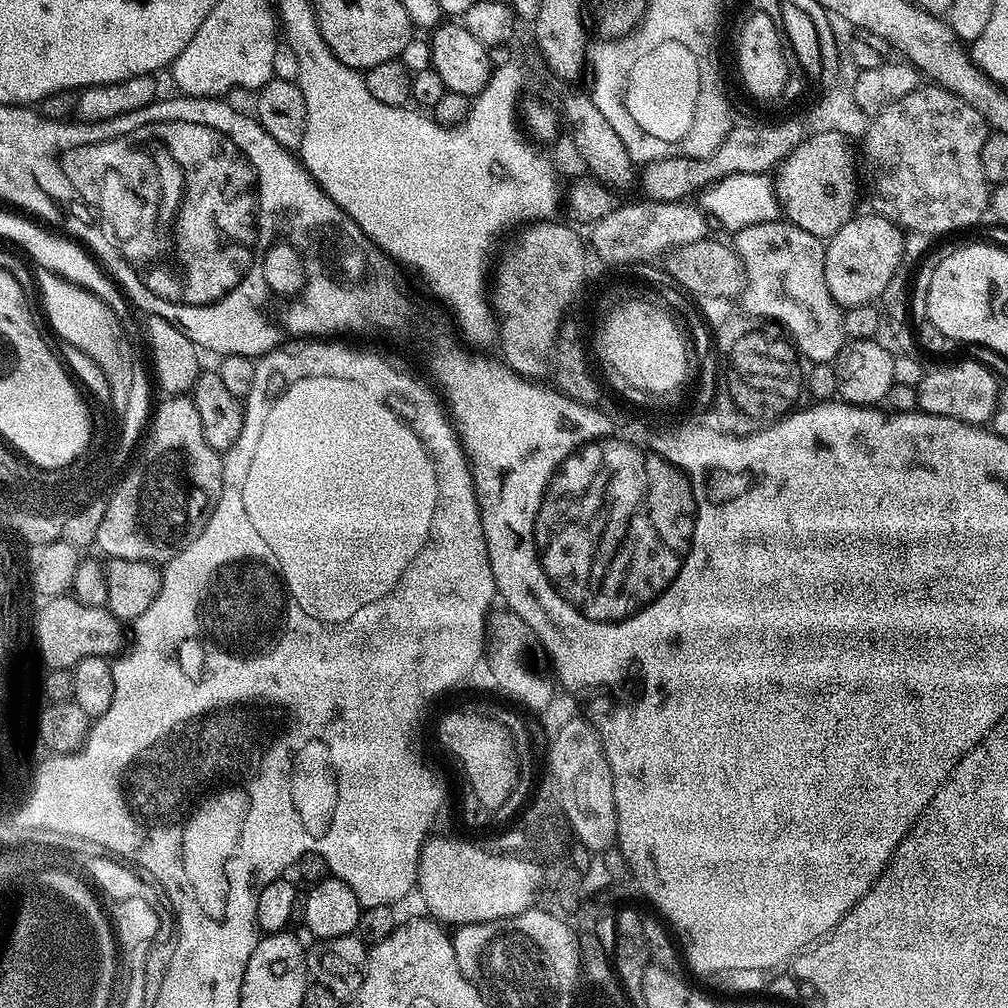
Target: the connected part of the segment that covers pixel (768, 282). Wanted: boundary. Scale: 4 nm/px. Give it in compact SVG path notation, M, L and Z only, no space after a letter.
M787 219L767 220L754 226L746 226L735 233L734 247L740 265L744 267L746 285L742 299L749 313L757 318L767 318L782 326L801 357L812 364L832 364L846 342L844 312L830 294L824 273L825 241L807 233Z

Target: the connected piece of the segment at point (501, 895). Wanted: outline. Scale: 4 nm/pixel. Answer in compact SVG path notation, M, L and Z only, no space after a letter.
M433 835L424 841L424 849L420 852L420 865L416 871L416 882L418 885L418 896L420 892L421 898L424 899L425 906L433 912L429 913L431 913L441 925L449 926L448 924L452 924L451 926L459 926L462 924L481 924L482 922L490 922L491 920L505 920L507 916L517 916L533 907L534 903L530 900L532 891L542 885L542 878L540 878L542 868L537 861L521 860L520 857L515 854L499 854L500 856L495 856L492 852L479 852L474 845L467 844L464 840L455 840L452 836L435 836L436 835Z

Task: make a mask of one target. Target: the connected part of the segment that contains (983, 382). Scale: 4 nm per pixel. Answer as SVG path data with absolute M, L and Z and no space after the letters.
M960 360L957 364L948 364L945 368L925 371L919 385L916 386L919 411L938 414L946 418L958 418L967 424L987 425L996 409L998 380L987 363L979 364L976 360Z

